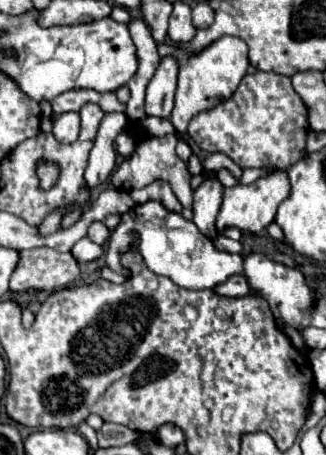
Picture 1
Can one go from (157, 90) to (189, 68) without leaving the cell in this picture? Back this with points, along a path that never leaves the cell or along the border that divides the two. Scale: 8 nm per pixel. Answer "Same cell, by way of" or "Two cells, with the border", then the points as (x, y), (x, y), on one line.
Two cells, with the border (170, 120), (175, 105), (177, 80), (180, 70), (180, 62), (176, 54)

